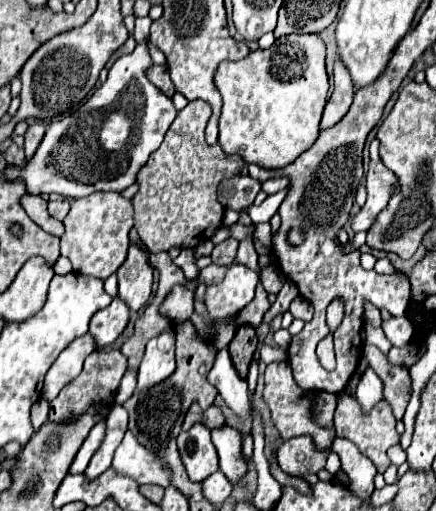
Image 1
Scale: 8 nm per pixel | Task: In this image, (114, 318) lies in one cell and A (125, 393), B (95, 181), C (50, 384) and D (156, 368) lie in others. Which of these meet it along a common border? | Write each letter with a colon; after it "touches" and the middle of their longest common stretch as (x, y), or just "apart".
A: apart
B: apart
C: touches (93, 340)
D: apart

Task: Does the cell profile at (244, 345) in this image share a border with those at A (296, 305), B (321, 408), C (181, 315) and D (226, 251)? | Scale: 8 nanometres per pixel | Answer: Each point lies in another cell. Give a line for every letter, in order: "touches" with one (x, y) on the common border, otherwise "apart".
A: apart
B: apart
C: apart
D: apart

